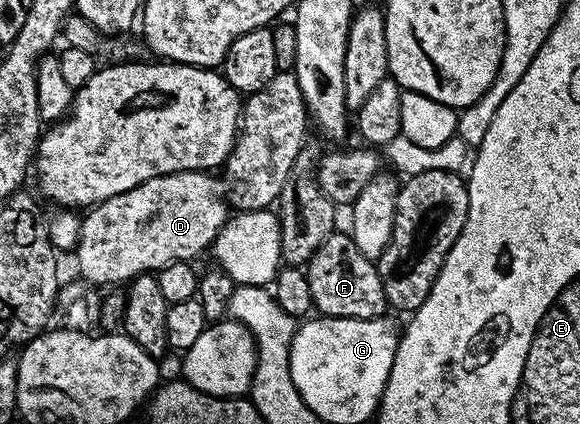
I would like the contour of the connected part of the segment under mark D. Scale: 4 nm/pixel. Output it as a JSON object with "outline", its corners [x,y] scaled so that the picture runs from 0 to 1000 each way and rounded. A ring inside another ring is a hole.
{"outline":[[[303,403],[293,413],[276,413],[260,427],[247,427],[233,446],[219,446],[219,455],[205,455],[166,481],[141,514],[140,545],[133,552],[129,604],[133,601],[133,639],[141,649],[138,656],[148,670],[216,672],[234,649],[269,644],[291,620],[333,616],[345,592],[359,594],[367,561],[398,505],[390,462],[384,450],[381,460],[381,441],[367,417],[352,403]]]}

